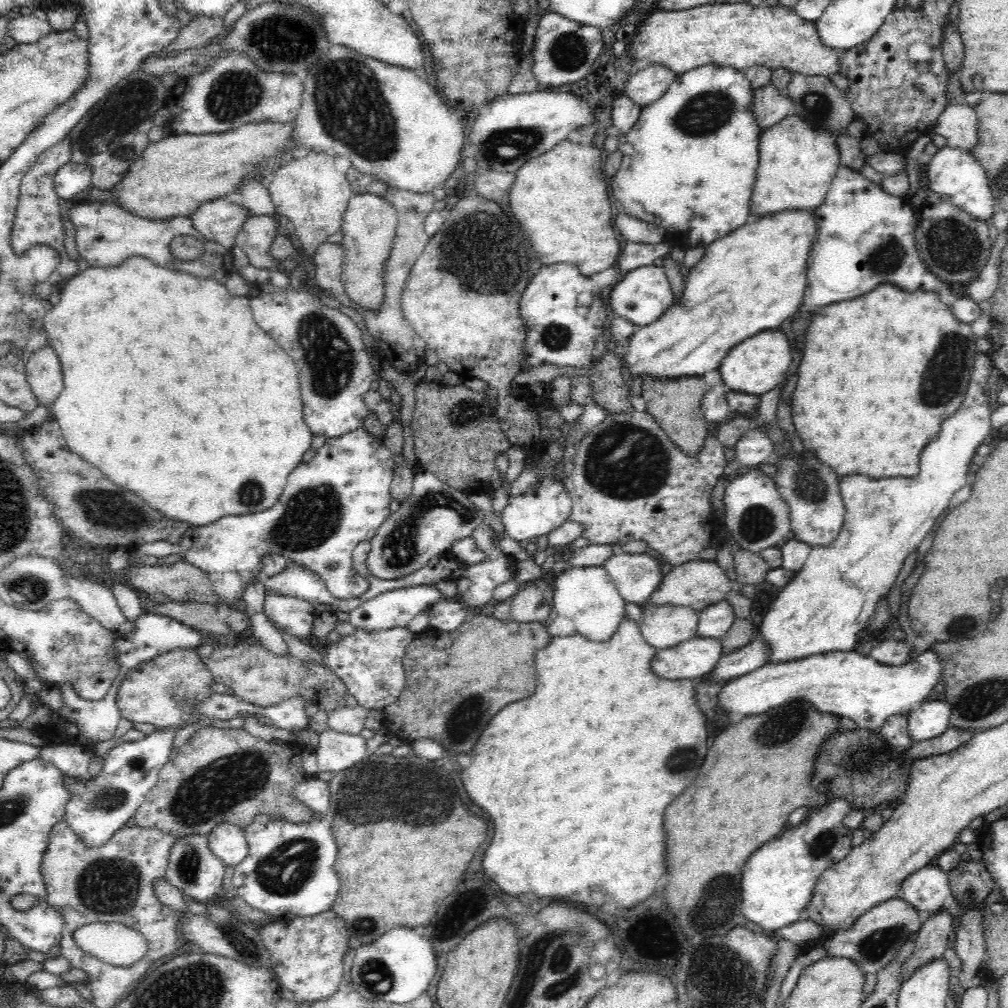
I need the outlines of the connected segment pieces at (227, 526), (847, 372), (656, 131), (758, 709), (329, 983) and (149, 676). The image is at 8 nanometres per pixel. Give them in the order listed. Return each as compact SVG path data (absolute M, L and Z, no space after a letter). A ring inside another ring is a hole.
M364 426L347 432L344 436L326 439L311 460L300 463L290 472L283 492L272 506L260 512L223 516L202 527L188 527L178 544L159 541L143 545L135 552L130 552L129 567L141 565L140 558L143 556L182 556L182 561L206 571L217 598L236 609L240 608L239 601L242 598L244 584L248 584L258 574L264 578L261 574L262 556L275 553L315 572L337 599L356 598L368 590L368 581L352 573L350 554L358 542L369 541L376 534L378 527L391 515L388 506L392 501L391 482L396 466L395 456L396 454L386 448L379 437L368 433Z
M883 283L876 289L866 292L866 296L862 296L864 308L860 308L860 300L842 300L838 304L820 308L820 312L808 324L808 332L805 334L806 350L798 368L798 386L790 400L791 416L796 432L802 439L805 453L830 466L839 478L856 474L874 479L916 476L919 470L918 455L921 455L922 448L925 448L930 440L936 438L940 424L960 408L971 379L971 372L974 370L975 358L980 353L977 344L980 336L972 331L971 324L960 322L954 316L951 306L946 305L938 293L904 292L904 294L914 294L914 296L902 296L902 292L894 288L896 287L890 283Z
M712 64L695 68L690 71L682 72L676 75L674 82L670 84L668 90L662 96L658 97L656 102L648 104L641 108L640 116L631 128L630 132L618 135L619 151L622 153L622 168L620 172L611 178L612 188L614 188L614 198L620 202L624 208L624 213L629 214L637 220L650 222L662 226L667 232L665 241L672 247L687 246L689 249L697 247L708 247L714 240L722 239L730 232L745 226L750 222L752 215L750 213L750 199L753 193L755 178L757 177L757 168L759 165L759 140L762 130L756 122L753 115L753 92L751 82L746 78L743 71L735 70L730 66L718 67Z
M925 650L921 654L914 655L906 664L890 666L880 664L870 656L864 656L856 651L838 651L826 652L806 656L806 658L797 660L788 660L786 663L768 662L752 672L736 677L727 685L724 685L718 704L728 714L740 712L744 716L750 714L762 714L774 706L780 706L788 700L808 700L816 711L828 713L830 715L839 715L853 720L860 728L881 732L888 718L892 716L908 716L912 710L916 710L924 702L928 701L930 692L934 686L941 681L942 666L938 655L933 650Z
M332 910L314 916L296 916L285 922L272 922L259 928L264 946L268 949L270 969L280 988L294 992L295 999L313 1003L332 996L343 977L342 958L348 950L350 936L343 920Z
M197 647L176 648L139 664L125 676L118 690L118 709L122 719L150 724L159 732L172 728L180 730L200 721L198 708L214 696L211 686L214 682L213 674L198 655ZM194 715L198 715L198 720L193 720Z

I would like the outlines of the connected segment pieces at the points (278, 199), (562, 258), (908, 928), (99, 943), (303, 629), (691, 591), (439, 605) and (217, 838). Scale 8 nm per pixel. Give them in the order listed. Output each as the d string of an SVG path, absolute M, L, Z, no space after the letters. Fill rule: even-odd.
M314 151L302 153L276 169L266 188L275 212L286 216L302 242L306 256L311 258L314 250L328 242L328 237L342 230L344 213L354 196L346 175L336 169L332 154Z
M562 140L550 152L526 161L508 192L514 216L532 240L542 264L568 262L590 278L616 264L620 242L612 228L608 188L602 174L600 150Z
M896 897L886 902L874 905L869 911L859 916L850 928L840 931L823 944L828 957L844 956L856 962L880 962L882 967L893 960L898 946L920 926L918 911L906 901Z
M91 923L75 930L73 937L79 949L110 966L130 968L147 951L147 940L142 933L122 923Z
M266 590L262 603L265 615L280 624L292 636L300 639L310 634L317 614L307 600Z
M694 560L686 562L663 576L658 588L649 596L647 604L671 604L671 606L686 606L700 611L707 606L727 600L731 593L730 579L717 561Z
M447 599L438 601L429 611L429 626L433 633L452 632L456 630L464 621L470 620L475 615L475 611L467 610L460 603L451 602Z
M231 823L218 824L209 833L210 850L225 864L236 867L249 853L249 846L242 829Z

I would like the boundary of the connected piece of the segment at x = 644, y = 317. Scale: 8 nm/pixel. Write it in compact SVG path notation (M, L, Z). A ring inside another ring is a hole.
M646 265L635 268L625 274L610 292L610 306L616 316L630 320L632 324L643 327L658 320L670 305L674 304L673 286L670 285L665 270L656 265Z

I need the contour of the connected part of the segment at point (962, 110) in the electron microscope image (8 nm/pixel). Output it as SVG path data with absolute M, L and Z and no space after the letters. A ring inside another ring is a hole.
M948 104L939 114L932 130L946 138L946 146L972 152L977 145L979 132L976 113L968 104Z

